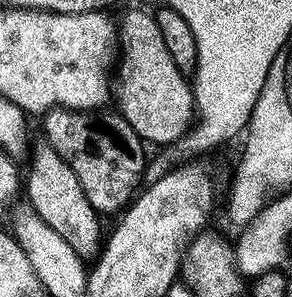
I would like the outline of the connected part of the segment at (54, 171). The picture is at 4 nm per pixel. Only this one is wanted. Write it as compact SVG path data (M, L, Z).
M41 145L36 152L33 150L32 164L26 171L26 191L28 187L27 206L42 217L74 253L78 253L80 258L85 261L92 261L99 256L102 250L102 235L100 239L100 222L101 216L86 201L86 193L82 193L82 185L78 185L78 177L74 177L74 169L54 149L47 145Z

